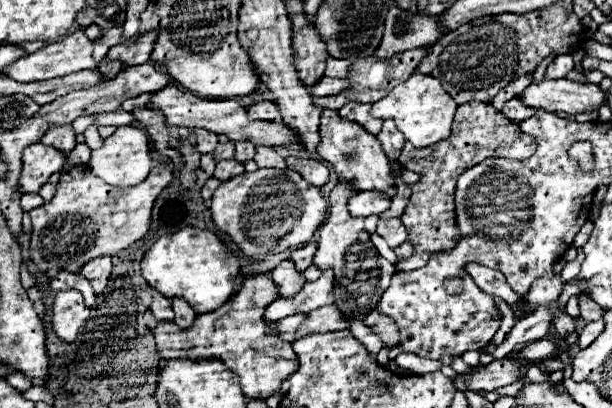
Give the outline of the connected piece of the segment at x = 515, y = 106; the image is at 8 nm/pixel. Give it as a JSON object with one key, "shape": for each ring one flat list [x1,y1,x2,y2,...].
{"shape":[[512,97,512,99,504,105,504,109,502,109,502,113,504,113,510,121,516,121,516,123,532,117,536,111,538,111,538,109,530,109,528,105,522,105,522,99,520,99,520,97]]}

